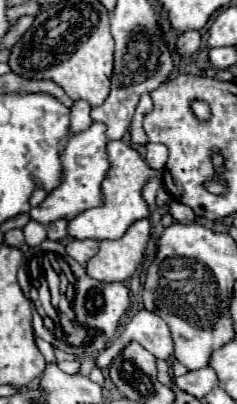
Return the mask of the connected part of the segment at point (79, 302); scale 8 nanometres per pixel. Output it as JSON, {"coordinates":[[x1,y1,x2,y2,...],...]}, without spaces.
{"coordinates":[[81,268,77,274,77,282,75,282,75,294,73,294,73,312,75,312,75,318,79,320,79,324,95,330,95,342,91,342,89,346,85,348,75,348,75,346,69,346,67,342,55,338,43,324,43,318,37,314,37,310,33,310,33,332,35,336,51,342,55,348,59,350,65,350,65,352,71,352,71,354,77,354,77,356,93,356,97,352,101,352,103,348,107,348,107,342,113,338,113,334,117,332,117,326,119,326,119,320,123,318,123,314,127,312,129,308,129,290,125,284,121,282,113,282,113,284,103,284,103,282,97,282,93,278,89,278]]}

